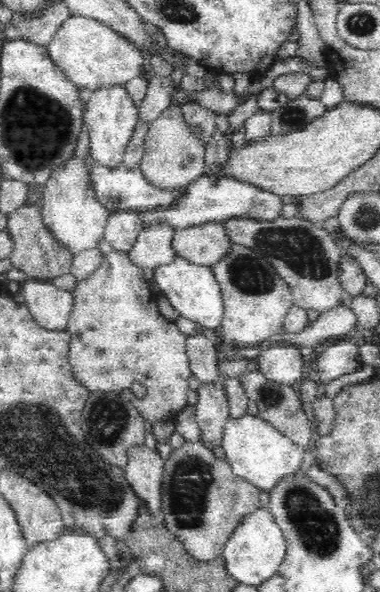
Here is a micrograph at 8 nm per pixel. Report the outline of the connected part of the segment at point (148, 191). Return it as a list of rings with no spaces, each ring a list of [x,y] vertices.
[[[92,162],[90,177],[95,187],[95,195],[110,213],[120,209],[145,212],[145,210],[155,210],[155,208],[169,208],[181,196],[181,189],[161,189],[147,181],[140,167],[129,168],[123,162],[116,167]]]

